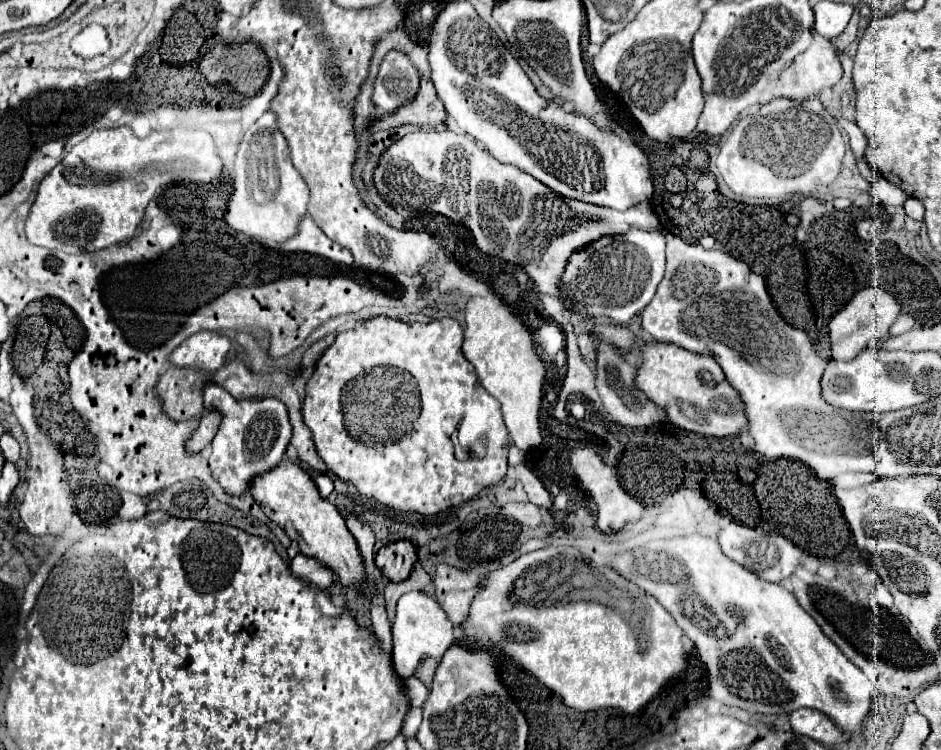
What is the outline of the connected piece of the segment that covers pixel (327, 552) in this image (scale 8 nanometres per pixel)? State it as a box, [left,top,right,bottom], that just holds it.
[251,462,369,588]

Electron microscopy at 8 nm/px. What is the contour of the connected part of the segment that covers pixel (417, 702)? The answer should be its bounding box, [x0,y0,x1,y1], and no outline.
[403,678,429,706]

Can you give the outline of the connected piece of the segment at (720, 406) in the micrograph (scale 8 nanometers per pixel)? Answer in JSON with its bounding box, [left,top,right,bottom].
[635,342,747,436]

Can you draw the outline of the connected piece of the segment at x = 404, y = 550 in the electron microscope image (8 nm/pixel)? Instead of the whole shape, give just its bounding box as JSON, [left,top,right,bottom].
[375,540,417,582]

